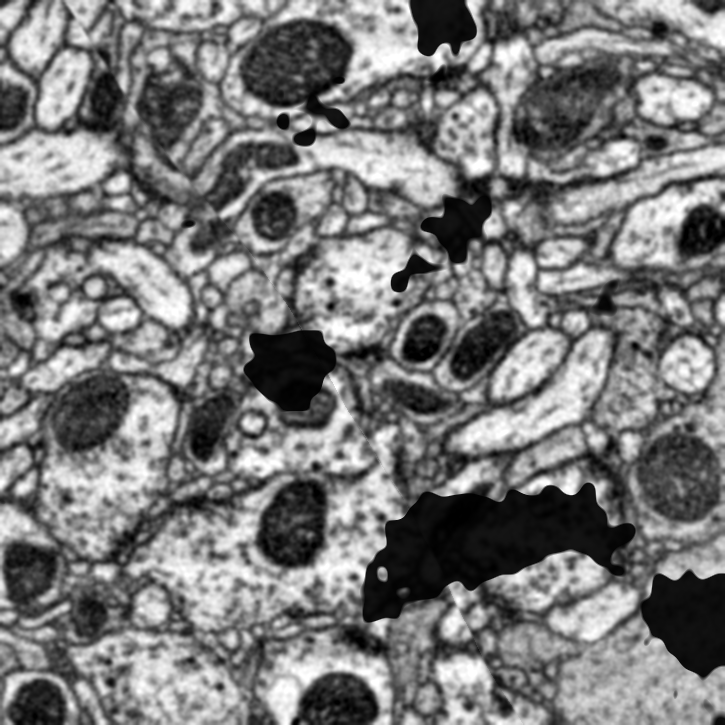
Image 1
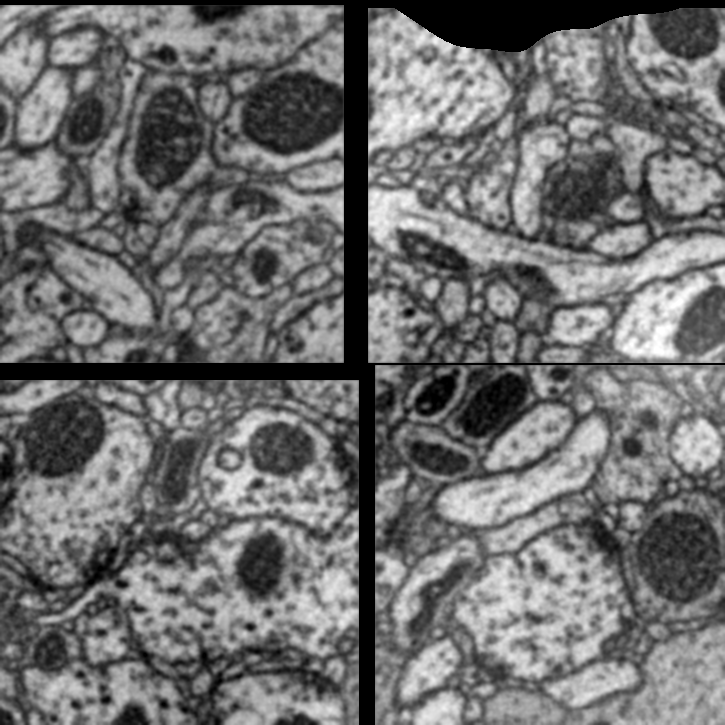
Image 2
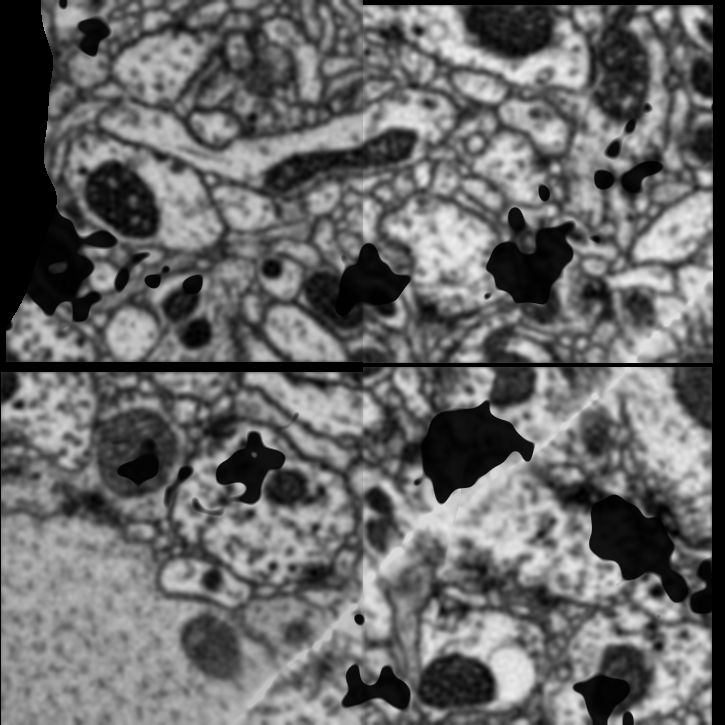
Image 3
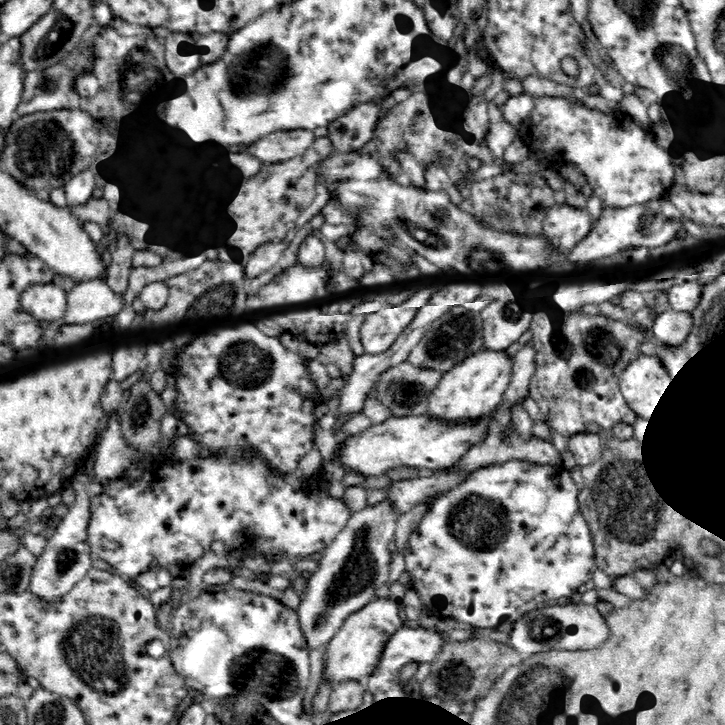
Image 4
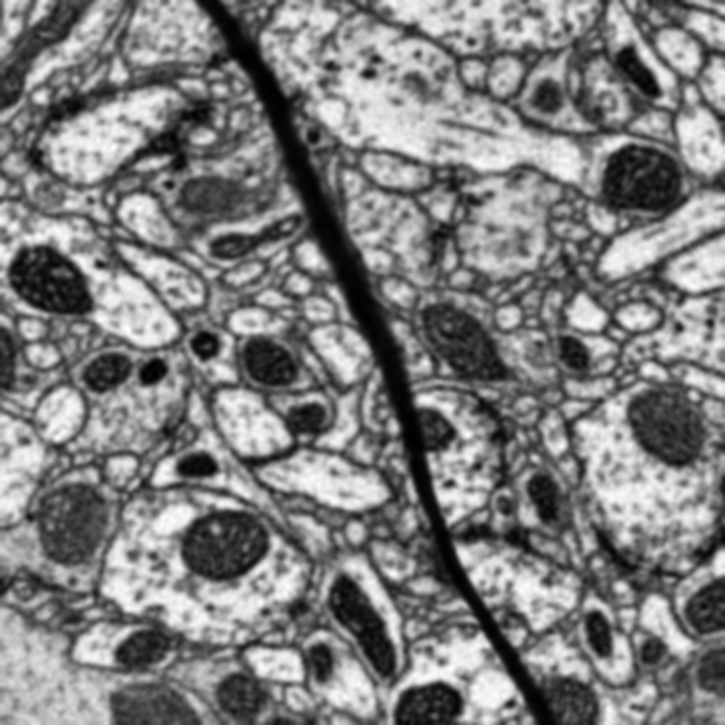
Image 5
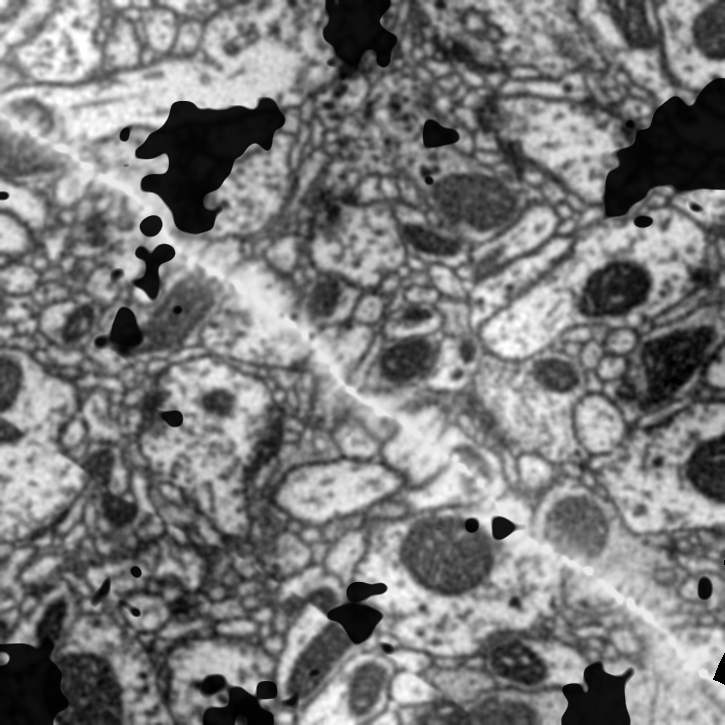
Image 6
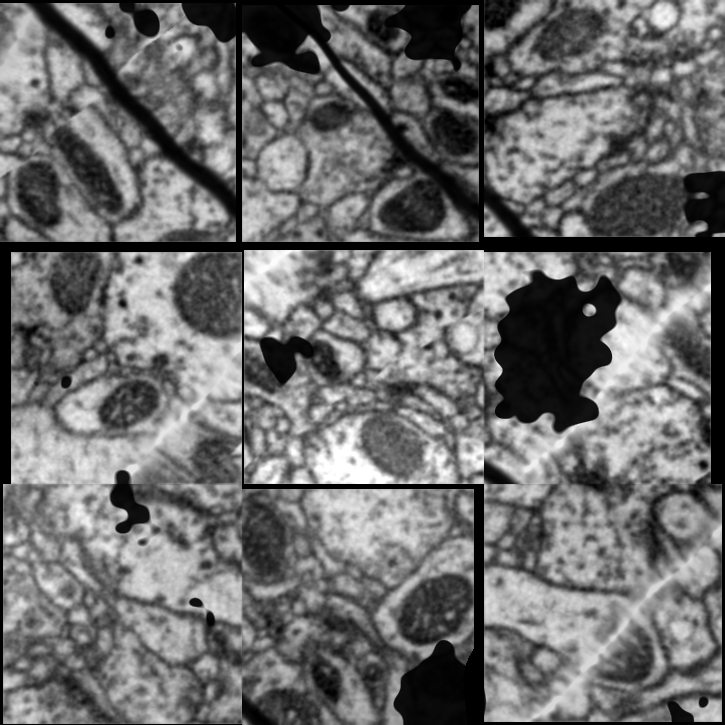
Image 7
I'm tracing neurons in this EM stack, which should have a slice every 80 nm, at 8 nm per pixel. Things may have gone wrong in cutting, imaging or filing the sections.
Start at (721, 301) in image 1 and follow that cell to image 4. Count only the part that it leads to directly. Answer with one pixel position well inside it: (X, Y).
(670, 327)

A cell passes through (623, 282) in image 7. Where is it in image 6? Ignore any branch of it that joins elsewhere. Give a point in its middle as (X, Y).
(221, 256)

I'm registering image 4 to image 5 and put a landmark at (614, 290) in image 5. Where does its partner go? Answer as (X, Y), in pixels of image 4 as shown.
(63, 276)

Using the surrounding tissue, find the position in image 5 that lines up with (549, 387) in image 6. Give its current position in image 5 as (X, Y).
(114, 384)

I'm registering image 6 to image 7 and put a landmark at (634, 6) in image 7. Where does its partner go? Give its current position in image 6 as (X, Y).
(502, 14)

